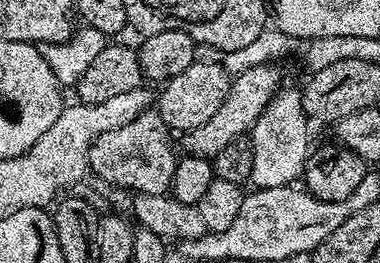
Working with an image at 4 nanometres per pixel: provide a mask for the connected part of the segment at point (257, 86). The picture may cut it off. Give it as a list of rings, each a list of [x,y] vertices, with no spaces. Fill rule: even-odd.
[[[268,63],[249,67],[249,71],[238,74],[232,80],[231,90],[225,103],[221,103],[220,109],[213,114],[213,119],[209,119],[209,123],[201,123],[201,127],[193,127],[182,134],[182,152],[193,157],[214,159],[217,151],[221,151],[221,147],[226,147],[227,144],[250,134],[252,127],[255,126],[261,115],[261,111],[265,111],[265,107],[269,107],[269,103],[281,88],[279,67],[278,64]]]

